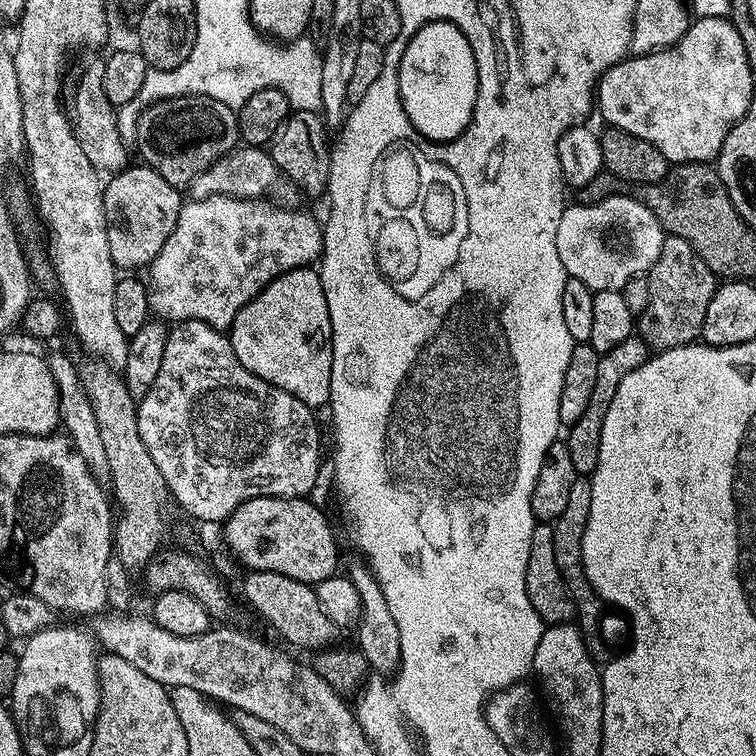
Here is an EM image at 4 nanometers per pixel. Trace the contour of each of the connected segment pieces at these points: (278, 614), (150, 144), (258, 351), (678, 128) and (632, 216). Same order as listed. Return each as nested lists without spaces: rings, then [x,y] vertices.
[[[270,570],[249,571],[247,575],[244,580],[245,596],[282,639],[311,650],[327,648],[335,641],[332,639],[338,635],[338,629],[330,622],[330,618],[326,618],[313,585],[298,582],[298,578],[286,578],[286,574],[274,574]]]
[[[184,96],[170,97],[168,100],[155,100],[150,105],[144,106],[140,116],[136,118],[136,139],[134,148],[140,151],[140,156],[147,167],[152,168],[170,186],[184,190],[191,184],[202,170],[206,170],[218,158],[222,158],[227,152],[233,152],[241,143],[240,121],[237,109],[223,105],[208,96]]]
[[[315,267],[295,268],[270,281],[254,299],[242,306],[242,310],[238,310],[230,329],[230,339],[238,362],[242,362],[250,374],[278,386],[278,390],[286,390],[286,394],[294,394],[294,398],[298,398],[298,402],[307,408],[320,410],[320,407],[328,404],[332,373],[332,327],[326,294],[322,294],[320,274]]]
[[[701,16],[689,23],[688,28],[682,34],[682,38],[673,47],[663,48],[660,52],[651,52],[645,56],[629,55],[627,58],[619,60],[614,66],[607,68],[600,75],[600,82],[594,89],[594,104],[598,109],[598,116],[600,112],[601,118],[605,120],[603,123],[607,127],[626,130],[626,134],[634,134],[638,138],[646,138],[646,142],[650,142],[650,146],[657,148],[673,165],[702,164],[715,161],[722,150],[722,142],[726,142],[726,134],[730,134],[730,130],[742,118],[742,114],[746,114],[750,102],[754,99],[752,84],[754,84],[754,78],[750,74],[750,62],[746,62],[746,46],[742,46],[742,38],[732,24],[731,19],[722,16],[718,18]]]
[[[617,194],[597,204],[569,203],[558,218],[558,258],[569,276],[586,282],[593,293],[621,291],[630,278],[647,274],[662,250],[666,233],[643,202],[630,194]]]

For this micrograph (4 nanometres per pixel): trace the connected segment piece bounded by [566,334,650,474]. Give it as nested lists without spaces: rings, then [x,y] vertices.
[[[638,334],[625,338],[623,342],[618,342],[614,350],[600,353],[598,378],[594,382],[594,395],[590,398],[590,406],[586,406],[582,418],[578,418],[578,422],[574,422],[567,429],[566,443],[577,474],[590,474],[598,466],[598,450],[602,442],[602,422],[606,422],[606,410],[610,410],[610,402],[614,402],[614,394],[618,394],[618,386],[622,378],[626,378],[626,374],[630,374],[639,364],[644,364],[649,358],[649,346]]]

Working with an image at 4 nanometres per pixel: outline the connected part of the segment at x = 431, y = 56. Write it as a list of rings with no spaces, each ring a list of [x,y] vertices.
[[[432,20],[415,29],[400,59],[398,86],[408,122],[423,139],[457,140],[472,121],[478,98],[478,66],[466,34],[449,20]]]

